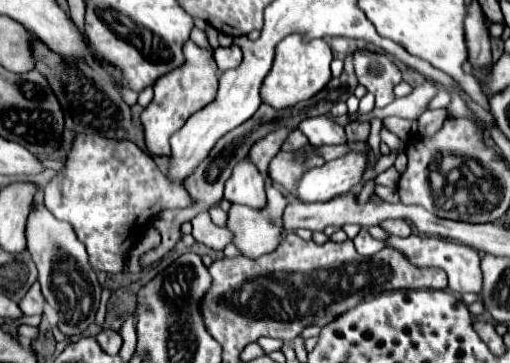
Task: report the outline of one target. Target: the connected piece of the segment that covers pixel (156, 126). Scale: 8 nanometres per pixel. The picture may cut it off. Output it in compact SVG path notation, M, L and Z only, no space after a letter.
M187 42L187 46L183 50L185 50L187 62L179 70L173 70L171 74L165 74L163 78L159 78L155 82L155 86L153 86L155 96L153 96L151 104L141 112L145 146L155 156L167 156L169 158L171 156L169 138L173 136L173 132L177 132L187 122L187 118L191 114L195 114L197 110L201 110L203 106L213 102L215 94L217 94L219 70L215 66L213 54L209 50L195 46L193 42Z

